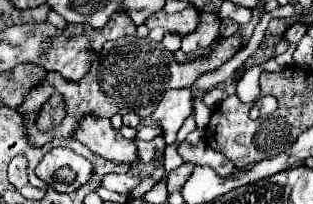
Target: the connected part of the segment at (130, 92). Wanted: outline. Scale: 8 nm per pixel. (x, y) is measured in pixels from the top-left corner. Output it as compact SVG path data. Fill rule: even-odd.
M232 34L228 38L220 38L210 54L206 56L198 56L194 60L186 60L186 62L176 62L176 58L162 46L162 42L152 42L150 38L138 38L138 36L124 36L112 42L106 42L102 52L98 54L98 60L94 60L94 64L90 66L90 72L78 80L78 82L68 82L64 80L60 74L56 72L48 72L46 80L36 86L30 96L26 96L26 102L22 108L18 108L18 112L24 116L26 128L30 138L36 144L44 144L50 142L52 138L68 138L72 128L78 124L78 120L86 114L94 114L94 116L104 116L104 118L112 118L114 114L138 114L140 118L148 118L154 108L158 106L158 100L162 100L162 96L168 90L174 88L186 88L192 86L202 74L220 68L224 62L228 62L242 46L242 36L240 34ZM52 94L62 94L68 114L64 116L64 120L54 126L48 132L40 132L36 130L36 116L40 112L40 108L50 100Z

